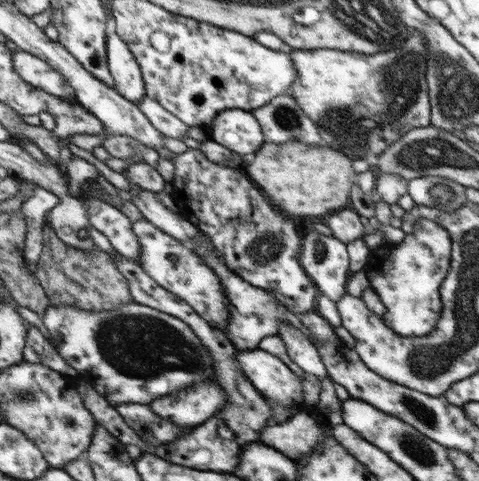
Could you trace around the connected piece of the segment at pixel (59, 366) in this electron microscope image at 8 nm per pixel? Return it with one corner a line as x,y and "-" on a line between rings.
30,326
28,328
27,339
22,352
23,360
26,362
48,365
48,368
66,376
76,375
76,370
60,357
52,343
42,335
37,327

